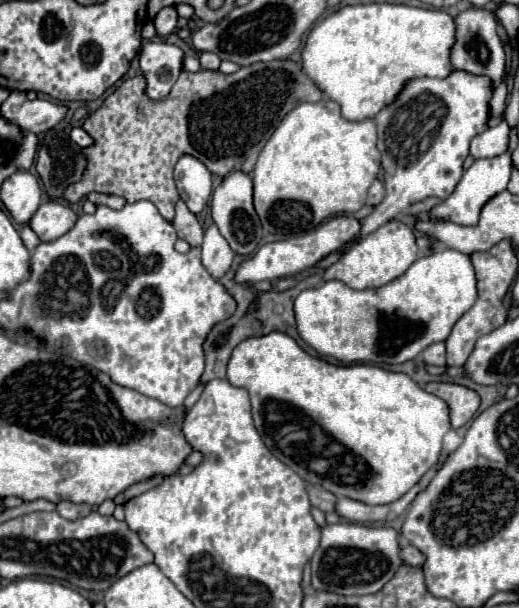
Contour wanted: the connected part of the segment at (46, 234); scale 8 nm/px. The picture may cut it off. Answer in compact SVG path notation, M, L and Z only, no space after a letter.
M47 200L39 206L29 226L41 242L51 242L67 234L75 226L75 220L77 214L69 208L69 204L63 204L59 200Z

